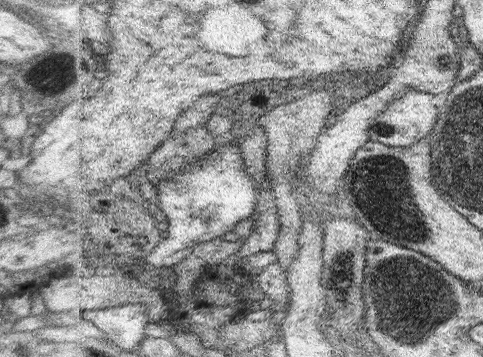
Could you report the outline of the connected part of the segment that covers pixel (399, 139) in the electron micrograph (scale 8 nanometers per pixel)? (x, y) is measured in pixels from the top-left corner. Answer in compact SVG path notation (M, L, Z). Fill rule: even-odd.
M411 88L402 98L395 100L386 113L380 115L369 132L370 139L400 148L414 146L432 136L442 114L441 107L436 106L434 98L436 96L431 92Z

